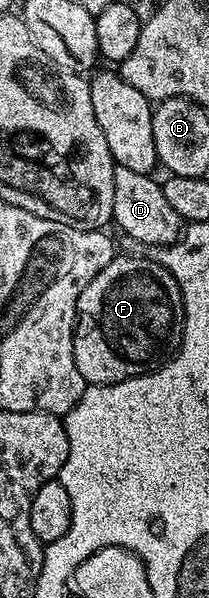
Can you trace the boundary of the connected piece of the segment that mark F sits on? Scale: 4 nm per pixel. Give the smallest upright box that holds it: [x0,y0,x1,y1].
[72,253,183,386]

